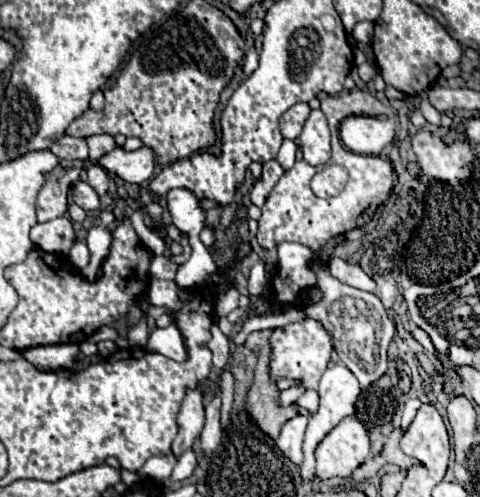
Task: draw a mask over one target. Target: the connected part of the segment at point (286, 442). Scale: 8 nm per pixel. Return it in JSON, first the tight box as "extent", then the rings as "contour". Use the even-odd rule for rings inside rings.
{"extent":[276,414,308,464],"contour":[[[298,414],[294,418],[290,418],[284,426],[282,426],[282,432],[276,440],[278,448],[284,452],[284,456],[288,460],[292,460],[294,464],[302,462],[302,440],[304,440],[304,430],[306,430],[306,424],[308,424],[308,418]]]}

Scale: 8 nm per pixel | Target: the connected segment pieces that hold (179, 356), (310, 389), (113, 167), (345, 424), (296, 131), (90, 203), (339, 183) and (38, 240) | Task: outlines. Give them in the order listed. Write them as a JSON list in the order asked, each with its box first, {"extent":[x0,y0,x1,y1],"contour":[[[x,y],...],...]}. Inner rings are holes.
[{"extent":[148,326,186,362],"contour":[[[166,326],[166,328],[154,328],[150,338],[148,338],[148,346],[150,352],[158,352],[166,358],[172,358],[176,362],[186,360],[186,348],[182,342],[182,334],[174,328],[174,326]]]},{"extent":[270,318,332,414],"contour":[[[308,318],[304,322],[294,322],[290,326],[276,328],[270,338],[270,344],[272,344],[272,362],[270,362],[272,378],[274,380],[282,380],[282,378],[302,380],[302,384],[306,386],[306,392],[298,398],[296,404],[306,408],[312,414],[318,408],[318,394],[316,394],[318,388],[316,386],[332,356],[332,342],[330,342],[328,332],[324,330],[320,322],[314,322]]]},{"extent":[100,146,156,184],"contour":[[[142,146],[136,152],[126,152],[122,148],[114,148],[100,160],[100,166],[108,172],[120,176],[126,182],[142,184],[152,178],[156,168],[156,154],[152,148]]]},{"extent":[316,416,370,476],"contour":[[[346,416],[316,450],[316,476],[350,476],[370,454],[368,430],[356,416]]]},{"extent":[280,104,310,138],"contour":[[[296,104],[290,110],[286,110],[282,114],[282,118],[280,118],[282,136],[284,138],[298,138],[308,114],[310,114],[310,106],[308,104]]]},{"extent":[72,180,100,212],"contour":[[[82,180],[74,184],[74,188],[72,188],[72,200],[74,200],[82,210],[86,210],[86,212],[98,210],[98,206],[100,206],[98,194],[94,192],[94,188],[92,188],[90,184],[82,182]]]},{"extent":[312,166,348,198],"contour":[[[324,166],[312,180],[314,194],[324,194],[324,198],[336,196],[344,190],[348,182],[348,174],[342,166]]]},{"extent":[30,216,76,256],"contour":[[[60,216],[42,224],[36,224],[30,230],[30,239],[34,246],[42,252],[52,252],[52,254],[64,254],[70,256],[70,248],[76,242],[76,230],[70,222],[70,218]]]}]

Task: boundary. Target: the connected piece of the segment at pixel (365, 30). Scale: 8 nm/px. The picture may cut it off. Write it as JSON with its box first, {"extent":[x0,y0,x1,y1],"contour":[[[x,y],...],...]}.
{"extent":[352,22,374,44],"contour":[[[358,22],[358,26],[354,26],[354,30],[352,30],[354,40],[362,42],[362,44],[370,44],[372,34],[374,34],[374,24],[372,22]]]}

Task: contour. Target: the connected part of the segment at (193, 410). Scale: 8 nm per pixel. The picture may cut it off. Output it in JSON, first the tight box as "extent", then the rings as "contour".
{"extent":[172,390,204,458],"contour":[[[188,390],[182,410],[178,414],[178,436],[172,442],[172,454],[176,458],[182,456],[188,448],[192,448],[194,440],[200,436],[204,426],[204,406],[202,406],[202,394],[198,390]]]}

